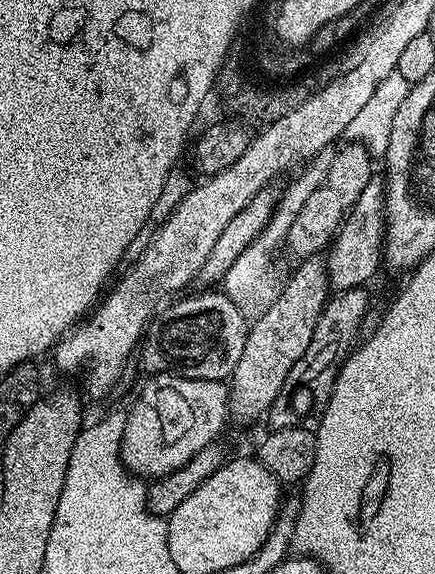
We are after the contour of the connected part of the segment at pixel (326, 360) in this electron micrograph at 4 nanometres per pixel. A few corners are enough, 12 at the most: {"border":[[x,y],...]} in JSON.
{"border":[[367,287],[335,293],[268,408],[269,429],[297,423],[307,380],[327,401],[370,311]]}

